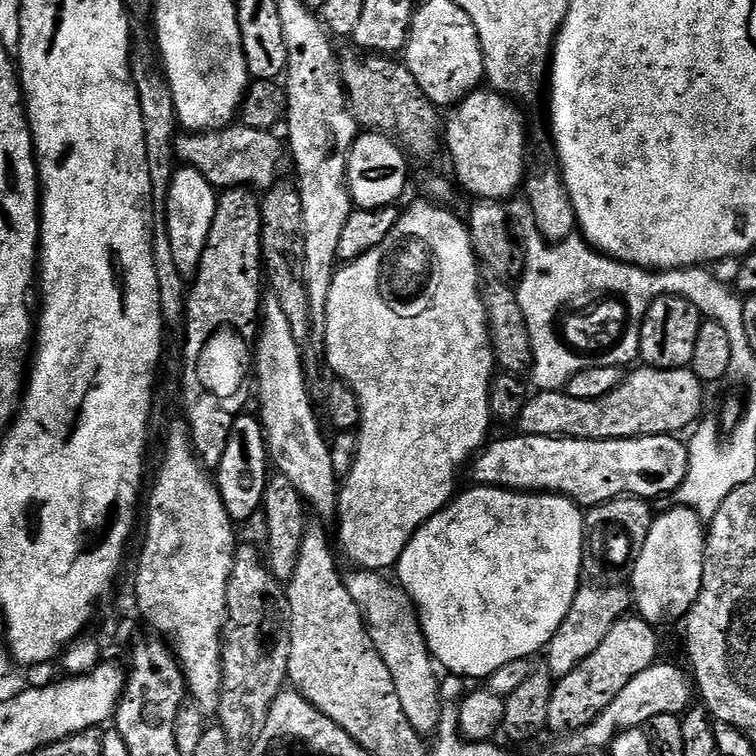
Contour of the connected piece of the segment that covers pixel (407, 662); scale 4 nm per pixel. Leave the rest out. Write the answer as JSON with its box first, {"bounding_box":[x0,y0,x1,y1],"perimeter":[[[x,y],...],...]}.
{"bounding_box":[346,570,442,734],"perimeter":[[[356,570],[353,573],[353,576],[347,577],[346,580],[350,598],[354,598],[354,602],[359,606],[370,638],[382,662],[386,662],[390,678],[394,678],[398,702],[402,702],[402,710],[410,726],[421,734],[435,733],[440,724],[442,684],[439,679],[436,681],[437,669],[429,653],[424,632],[420,629],[420,618],[412,606],[412,600],[404,593],[403,588],[391,579],[383,580],[380,572]]]}

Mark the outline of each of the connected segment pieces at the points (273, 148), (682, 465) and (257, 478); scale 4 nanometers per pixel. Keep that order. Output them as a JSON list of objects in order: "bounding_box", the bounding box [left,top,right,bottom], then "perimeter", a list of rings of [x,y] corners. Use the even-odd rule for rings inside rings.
[{"bounding_box":[174,126,286,190],"perimeter":[[[229,126],[214,132],[188,132],[175,137],[174,156],[181,165],[197,168],[202,178],[217,190],[237,186],[261,190],[275,182],[280,163],[286,160],[285,145],[276,134],[272,130],[243,126]]]},{"bounding_box":[471,434,688,506],"perimeter":[[[515,434],[505,440],[485,443],[471,461],[471,483],[490,488],[507,488],[509,492],[539,492],[567,496],[581,506],[604,504],[618,496],[639,496],[655,501],[655,496],[675,493],[688,473],[687,443],[675,435],[635,436],[632,440],[570,440],[555,436],[526,436]]]},{"bounding_box":[215,415,270,522],"perimeter":[[[255,415],[237,416],[230,426],[230,442],[226,442],[226,454],[222,454],[220,467],[215,469],[216,489],[226,506],[226,514],[234,522],[248,520],[264,506],[264,491],[270,479],[268,444],[264,440],[264,428]]]}]

